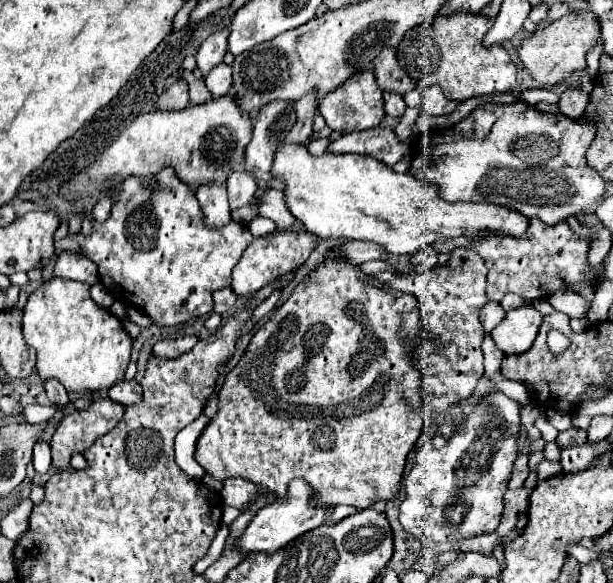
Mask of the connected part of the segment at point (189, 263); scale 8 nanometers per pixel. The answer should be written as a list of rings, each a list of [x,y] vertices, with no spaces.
[[[163,169],[155,177],[155,183],[133,177],[123,181],[117,203],[113,205],[111,215],[105,223],[93,223],[89,237],[81,233],[69,235],[57,241],[55,247],[59,251],[83,251],[83,255],[99,267],[101,283],[113,295],[113,299],[141,309],[157,325],[177,325],[213,311],[213,291],[231,285],[231,271],[239,263],[243,251],[251,241],[253,235],[249,233],[249,229],[241,229],[241,225],[237,225],[235,221],[231,221],[223,229],[207,229],[203,225],[201,207],[193,191],[179,177],[175,177],[173,169]]]

